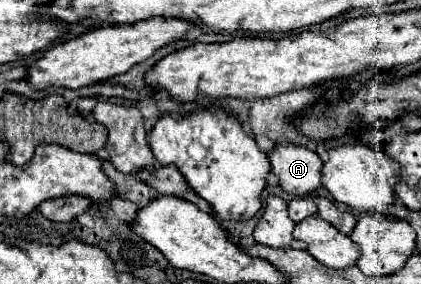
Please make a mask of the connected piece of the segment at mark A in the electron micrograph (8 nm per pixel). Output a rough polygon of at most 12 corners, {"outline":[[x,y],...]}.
{"outline":[[286,143],[270,151],[280,187],[306,195],[322,187],[320,157]]}

